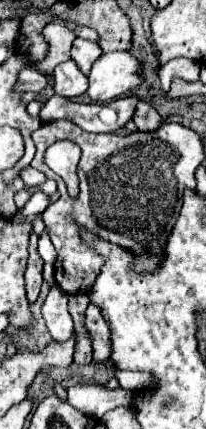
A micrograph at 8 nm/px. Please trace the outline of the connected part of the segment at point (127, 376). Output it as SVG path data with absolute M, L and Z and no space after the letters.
M114 369L112 375L118 379L120 387L130 389L130 391L134 391L134 389L144 389L146 385L152 383L152 377L150 377L148 373L138 373L138 371L132 373L132 371L118 371L118 369Z

